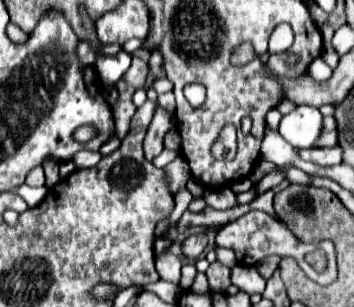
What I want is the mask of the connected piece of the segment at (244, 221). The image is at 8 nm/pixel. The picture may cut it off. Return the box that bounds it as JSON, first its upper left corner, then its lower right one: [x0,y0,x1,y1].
[215,210,337,284]

